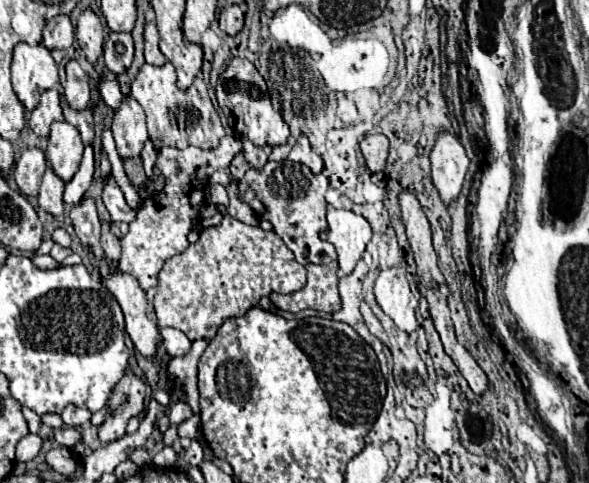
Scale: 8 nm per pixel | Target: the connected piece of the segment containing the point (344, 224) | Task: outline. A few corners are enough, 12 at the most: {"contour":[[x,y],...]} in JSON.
{"contour":[[328,206],[324,238],[338,276],[354,270],[372,230],[364,216]]}

